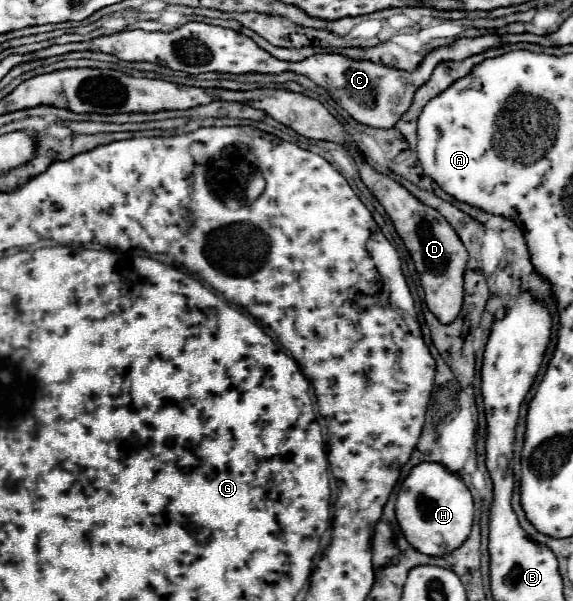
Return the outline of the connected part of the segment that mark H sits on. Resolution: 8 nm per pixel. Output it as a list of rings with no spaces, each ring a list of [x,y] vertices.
[[[421,462],[401,484],[395,514],[411,546],[429,556],[443,556],[467,540],[473,524],[473,496],[459,474],[439,462]]]

